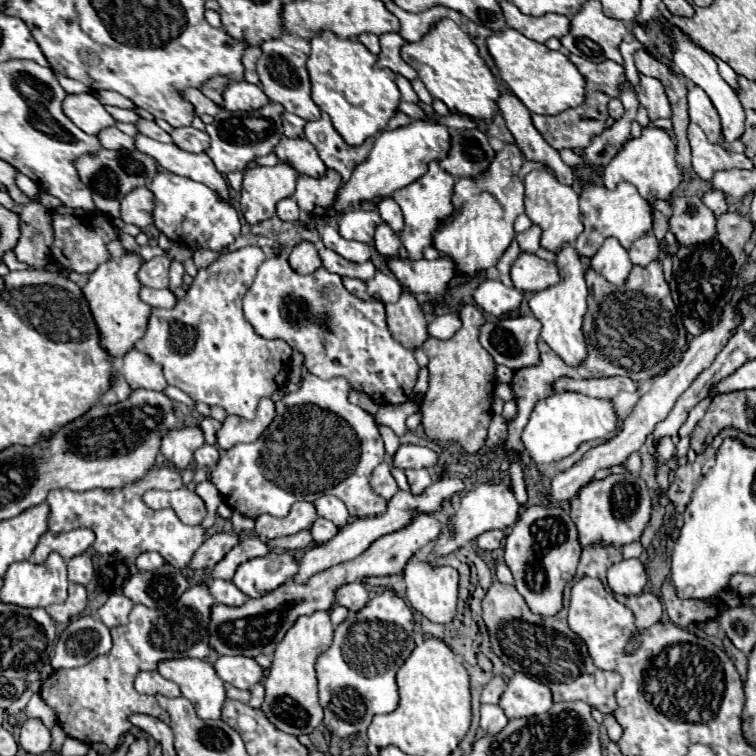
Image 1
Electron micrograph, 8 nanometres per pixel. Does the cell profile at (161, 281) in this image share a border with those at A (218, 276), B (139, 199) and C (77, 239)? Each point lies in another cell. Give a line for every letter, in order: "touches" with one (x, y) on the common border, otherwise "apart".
A: apart
B: apart
C: apart

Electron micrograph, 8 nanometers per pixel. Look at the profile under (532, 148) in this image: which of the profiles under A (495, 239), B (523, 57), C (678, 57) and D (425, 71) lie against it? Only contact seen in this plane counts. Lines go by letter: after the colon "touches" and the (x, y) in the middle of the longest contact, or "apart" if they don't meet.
A: touches (520, 150)
B: touches (518, 99)
C: apart
D: touches (498, 99)

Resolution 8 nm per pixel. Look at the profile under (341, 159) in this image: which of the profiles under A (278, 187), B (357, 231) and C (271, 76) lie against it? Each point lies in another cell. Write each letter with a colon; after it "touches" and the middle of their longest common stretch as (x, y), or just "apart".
A: apart
B: apart
C: touches (316, 119)

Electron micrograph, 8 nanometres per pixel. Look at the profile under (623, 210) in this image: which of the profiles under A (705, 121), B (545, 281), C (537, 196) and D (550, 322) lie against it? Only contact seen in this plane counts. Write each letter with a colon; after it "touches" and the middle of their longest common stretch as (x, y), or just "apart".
A: apart
B: apart
C: touches (580, 218)
D: touches (575, 251)

